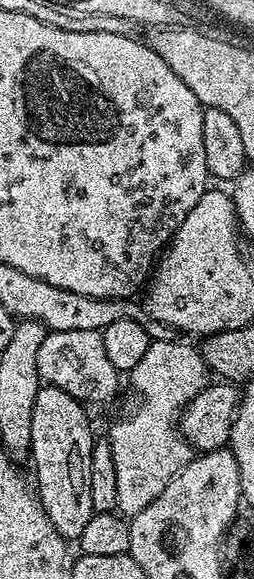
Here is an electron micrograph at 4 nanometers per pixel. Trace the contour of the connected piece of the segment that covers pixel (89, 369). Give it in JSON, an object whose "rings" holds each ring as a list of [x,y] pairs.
{"rings":[[[95,330],[46,331],[43,346],[39,346],[37,369],[45,384],[55,386],[71,394],[71,398],[90,405],[101,404],[117,392],[119,374],[107,359],[107,350],[103,346],[100,332]]]}

